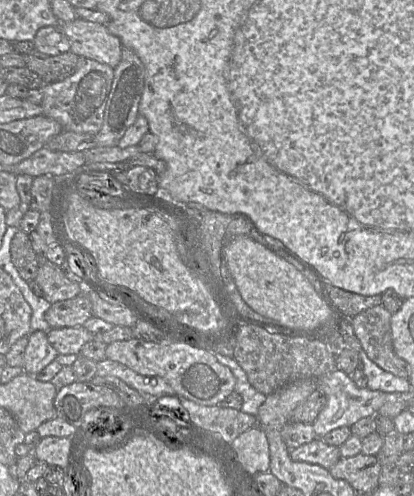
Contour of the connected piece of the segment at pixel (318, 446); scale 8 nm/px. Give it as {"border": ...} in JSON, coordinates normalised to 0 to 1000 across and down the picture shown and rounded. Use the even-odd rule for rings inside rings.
{"border":[[[763,883],[720,903],[698,905],[698,919],[708,929],[773,938],[792,948],[824,925],[819,901],[792,897],[775,883]]]}

